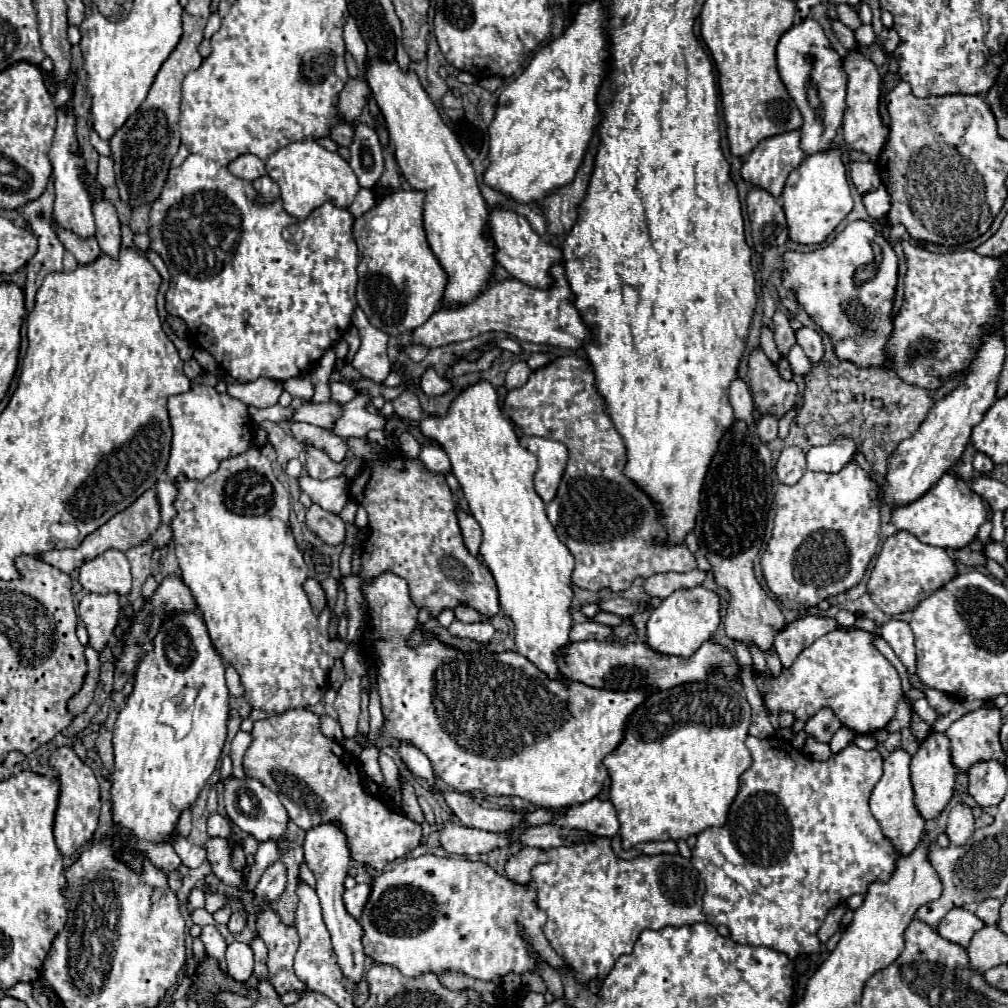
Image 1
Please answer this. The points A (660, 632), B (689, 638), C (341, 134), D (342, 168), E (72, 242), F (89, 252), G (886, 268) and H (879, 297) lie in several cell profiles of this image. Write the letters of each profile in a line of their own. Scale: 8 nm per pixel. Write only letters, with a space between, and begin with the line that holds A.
A B
C
D
E F
G H

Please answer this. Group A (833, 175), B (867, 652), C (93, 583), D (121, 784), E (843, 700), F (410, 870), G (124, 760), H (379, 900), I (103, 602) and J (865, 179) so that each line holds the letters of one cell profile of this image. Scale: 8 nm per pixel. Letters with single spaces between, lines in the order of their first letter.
A
B E
C
D G
F H
I
J

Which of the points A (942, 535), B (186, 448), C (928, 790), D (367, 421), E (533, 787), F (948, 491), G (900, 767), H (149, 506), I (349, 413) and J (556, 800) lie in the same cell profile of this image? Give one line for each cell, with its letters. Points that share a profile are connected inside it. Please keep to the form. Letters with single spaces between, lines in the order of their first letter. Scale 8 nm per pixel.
A F
B
C
D I
E J
G
H

